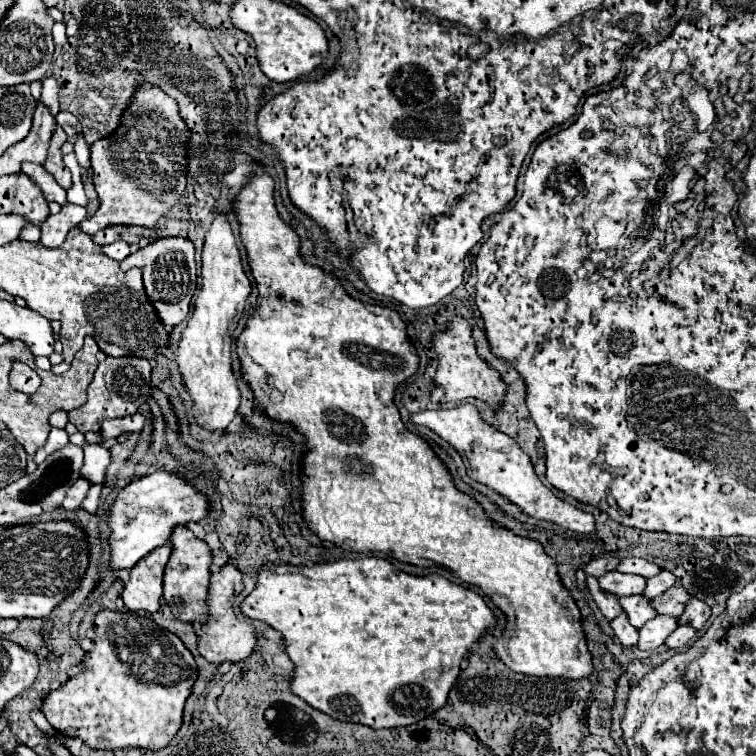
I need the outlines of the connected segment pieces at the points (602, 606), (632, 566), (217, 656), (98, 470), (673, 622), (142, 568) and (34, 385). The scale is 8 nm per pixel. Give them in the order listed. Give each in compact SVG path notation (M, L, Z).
M587 576L587 588L589 588L591 598L595 600L597 608L601 610L601 614L603 614L607 620L613 620L613 618L617 618L617 616L621 614L621 606L619 606L619 602L617 602L617 596L603 592L603 590L599 588L599 584L597 584L597 578Z
M625 558L619 562L619 566L615 568L617 572L627 572L627 574L639 574L643 578L651 578L655 576L661 568L649 560L641 560L641 558Z
M225 564L219 574L211 576L211 586L209 586L209 596L207 596L209 614L207 614L205 624L199 628L197 650L205 660L213 664L221 664L221 662L237 664L245 660L257 644L257 632L253 630L253 626L247 622L239 622L237 616L233 614L233 600L241 590L243 590L241 572L233 564Z
M83 444L85 462L81 468L81 478L89 480L91 484L101 484L105 478L105 470L109 466L111 454L101 444Z
M655 616L653 620L649 620L649 624L639 628L637 648L639 650L655 650L655 648L659 648L665 642L665 638L677 626L679 626L677 618L673 618L673 616Z
M171 544L153 550L149 556L141 558L141 564L131 568L129 580L121 592L123 604L131 612L145 610L149 614L157 612L163 596L163 568L171 556Z
M15 364L9 380L11 380L13 388L17 388L25 394L35 394L41 384L41 378L37 376L37 372L33 368L29 368L27 364Z

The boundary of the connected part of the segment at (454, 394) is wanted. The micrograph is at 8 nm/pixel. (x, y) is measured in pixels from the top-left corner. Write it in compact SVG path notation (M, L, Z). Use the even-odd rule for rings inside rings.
M453 316L453 320L447 324L447 330L439 330L433 336L433 346L437 352L437 372L433 384L445 390L441 402L459 402L463 398L477 398L487 402L493 410L497 410L503 404L507 384L501 380L501 374L477 354L475 340L471 336L471 324L465 318Z

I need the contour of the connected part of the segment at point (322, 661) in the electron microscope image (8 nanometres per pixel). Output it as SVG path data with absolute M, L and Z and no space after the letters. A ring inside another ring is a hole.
M375 556L359 558L359 560L321 562L321 564L313 564L313 566L265 564L265 566L261 566L261 572L257 576L255 590L239 604L239 608L247 618L267 622L271 628L281 632L281 636L285 640L285 652L295 666L293 676L291 676L291 690L295 692L295 696L309 702L313 708L325 712L331 718L337 718L341 722L355 722L355 724L371 726L371 728L411 726L411 724L431 716L435 710L439 710L445 704L447 694L461 672L459 662L463 660L465 652L469 652L471 646L481 638L481 634L495 624L493 612L487 608L487 604L483 602L483 598L477 592L457 586L457 584L451 584L449 580L445 580L443 576L437 576L437 574L411 576L411 574L399 572L391 562L387 562L383 558L375 558Z

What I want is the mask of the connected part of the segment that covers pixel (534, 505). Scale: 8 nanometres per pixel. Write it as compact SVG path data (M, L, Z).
M461 404L449 410L425 410L411 414L409 418L413 424L425 426L433 430L437 436L441 436L447 444L451 444L463 458L463 464L467 468L467 476L479 484L485 484L487 488L495 490L503 498L507 498L511 504L519 506L521 512L527 516L533 516L537 520L547 520L557 526L563 526L577 534L591 534L595 530L593 516L577 506L571 506L557 496L537 478L529 456L521 450L521 446L509 438L507 434L497 432L493 426L481 420L479 412L473 404Z

